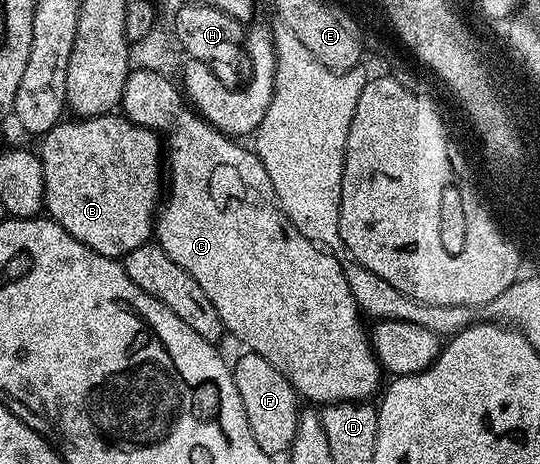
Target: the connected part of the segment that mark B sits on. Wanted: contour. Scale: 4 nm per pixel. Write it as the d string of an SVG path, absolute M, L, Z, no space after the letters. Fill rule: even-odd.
M115 113L79 117L74 121L76 123L60 121L41 139L45 177L43 205L46 214L57 225L61 225L65 233L72 235L89 249L110 259L122 260L123 256L137 249L137 245L152 238L157 212L161 206L159 182L162 179L164 182L165 179L164 144L156 132L132 125L126 118Z

